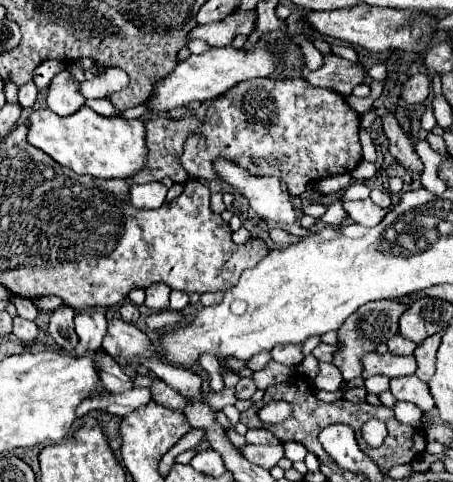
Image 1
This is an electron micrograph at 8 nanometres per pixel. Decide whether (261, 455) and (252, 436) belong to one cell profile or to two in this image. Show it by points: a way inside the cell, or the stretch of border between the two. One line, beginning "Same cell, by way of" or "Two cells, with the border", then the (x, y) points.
Two cells, with the border (246, 443), (269, 446), (277, 445), (280, 443)

